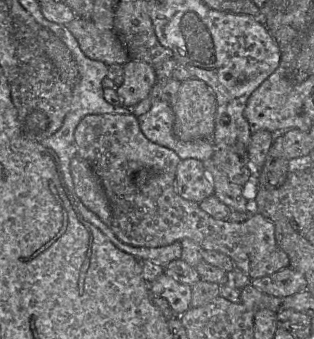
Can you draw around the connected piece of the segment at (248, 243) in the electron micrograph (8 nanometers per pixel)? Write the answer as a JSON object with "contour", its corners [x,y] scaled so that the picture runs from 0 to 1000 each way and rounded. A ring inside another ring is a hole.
{"contour":[[[427,336],[274,339],[245,369],[236,410],[242,460],[290,487],[325,543],[354,614],[347,670],[392,717],[500,732],[605,705],[650,737],[723,752],[748,794],[803,823],[924,788],[914,749],[879,714],[873,661],[828,628],[799,628],[777,655],[694,649],[650,625],[631,599],[580,584],[557,560],[573,463],[471,413]]]}

